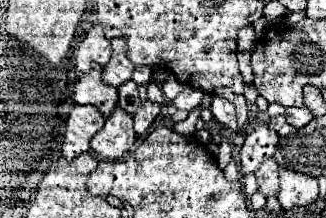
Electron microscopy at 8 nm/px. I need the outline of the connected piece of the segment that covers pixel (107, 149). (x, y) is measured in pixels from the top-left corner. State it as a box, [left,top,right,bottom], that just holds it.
[92,107,136,157]

